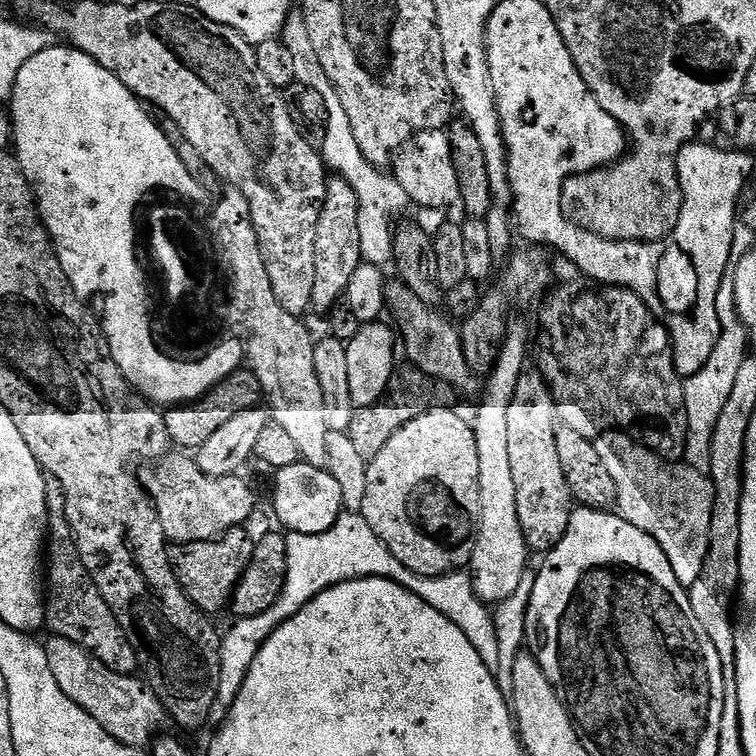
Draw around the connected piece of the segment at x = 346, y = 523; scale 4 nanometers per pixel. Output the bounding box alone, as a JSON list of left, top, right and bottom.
[218,511,537,706]

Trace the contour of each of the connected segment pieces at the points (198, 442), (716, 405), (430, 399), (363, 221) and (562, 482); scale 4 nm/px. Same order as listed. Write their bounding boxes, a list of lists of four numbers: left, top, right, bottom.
[[164,370,262,450],[683,270,750,474],[347,366,456,460],[282,10,410,265],[506,370,574,554]]

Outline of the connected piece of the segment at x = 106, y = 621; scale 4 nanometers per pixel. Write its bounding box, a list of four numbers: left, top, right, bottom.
[44,476,138,676]

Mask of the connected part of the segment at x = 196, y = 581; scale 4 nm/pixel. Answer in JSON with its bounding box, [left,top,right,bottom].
[168,527,256,614]

